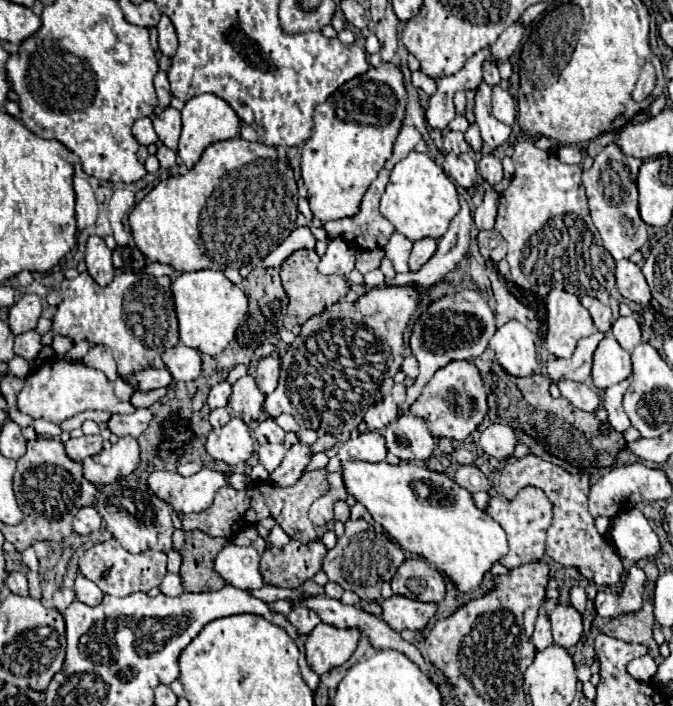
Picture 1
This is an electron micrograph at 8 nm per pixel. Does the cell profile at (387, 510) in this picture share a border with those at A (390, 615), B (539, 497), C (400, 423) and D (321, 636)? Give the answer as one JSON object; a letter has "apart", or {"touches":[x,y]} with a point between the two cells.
{"A":"apart","B":{"touches":[503,529]},"C":{"touches":[413,461]},"D":"apart"}

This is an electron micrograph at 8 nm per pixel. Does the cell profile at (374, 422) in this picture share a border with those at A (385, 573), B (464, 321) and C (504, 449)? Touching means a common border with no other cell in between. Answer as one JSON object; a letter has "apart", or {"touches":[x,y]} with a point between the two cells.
{"A":"apart","B":{"touches":[404,400]},"C":"apart"}

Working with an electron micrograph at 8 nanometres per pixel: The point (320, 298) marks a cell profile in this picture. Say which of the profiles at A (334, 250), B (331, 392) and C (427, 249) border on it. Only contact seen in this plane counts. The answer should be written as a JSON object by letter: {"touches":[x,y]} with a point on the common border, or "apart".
{"A":{"touches":[327,274]},"B":{"touches":[323,310]},"C":"apart"}

